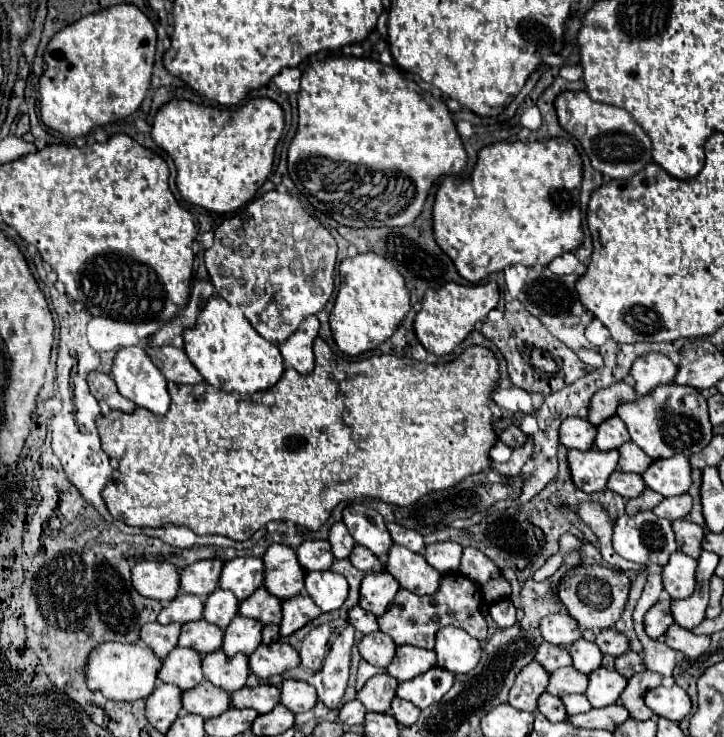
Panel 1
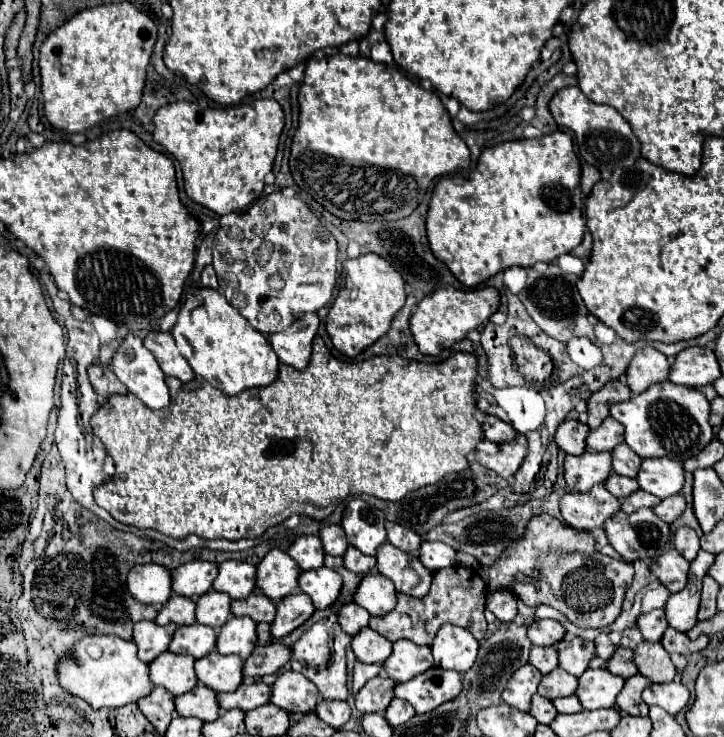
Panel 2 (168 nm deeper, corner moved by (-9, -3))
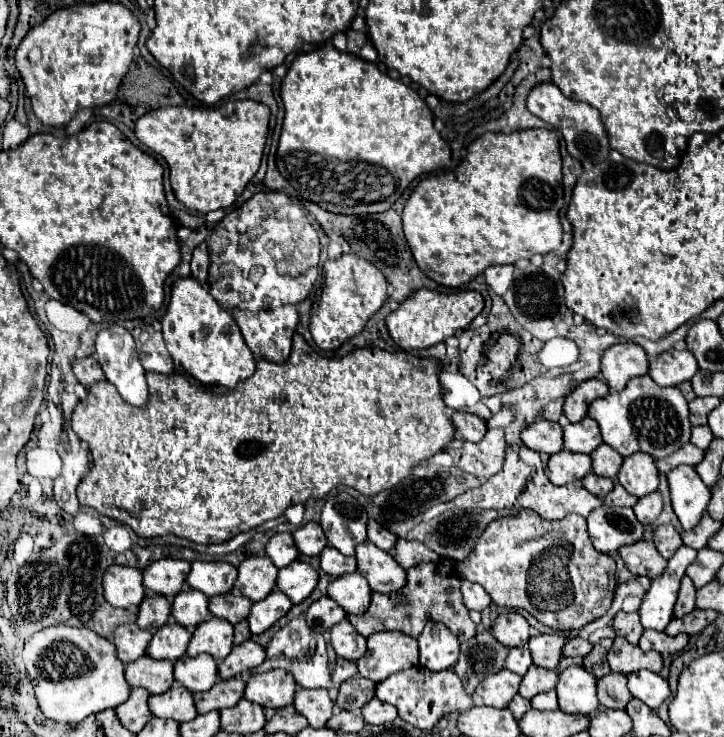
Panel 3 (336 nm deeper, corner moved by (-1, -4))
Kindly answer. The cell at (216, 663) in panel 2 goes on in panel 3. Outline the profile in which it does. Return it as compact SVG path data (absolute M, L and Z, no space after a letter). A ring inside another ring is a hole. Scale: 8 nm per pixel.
M200 654L196 658L182 656L174 662L174 680L184 684L190 692L206 692L218 680L216 662L208 654Z

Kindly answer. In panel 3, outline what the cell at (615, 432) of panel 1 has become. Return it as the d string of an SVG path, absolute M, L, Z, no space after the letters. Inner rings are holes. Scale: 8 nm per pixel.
M582 418L576 424L564 426L564 448L570 452L580 452L580 454L590 454L596 450L602 442L600 428L596 420L592 418Z

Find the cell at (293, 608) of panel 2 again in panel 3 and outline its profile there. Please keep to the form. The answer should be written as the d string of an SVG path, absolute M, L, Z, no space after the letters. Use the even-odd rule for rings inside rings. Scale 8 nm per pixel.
M274 590L268 598L252 604L252 612L248 614L248 620L246 620L250 626L250 632L252 634L264 632L274 622L278 622L282 616L286 616L290 606L292 602L280 590Z

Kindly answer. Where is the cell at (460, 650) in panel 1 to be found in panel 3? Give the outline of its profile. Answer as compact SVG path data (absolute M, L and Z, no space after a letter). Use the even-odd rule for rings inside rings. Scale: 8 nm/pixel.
M428 622L418 636L420 666L428 670L448 670L456 664L460 654L458 638L448 632L442 622Z

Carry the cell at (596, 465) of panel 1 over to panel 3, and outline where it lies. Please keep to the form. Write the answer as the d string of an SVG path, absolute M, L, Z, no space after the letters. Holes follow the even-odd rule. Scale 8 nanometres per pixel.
M560 450L548 460L548 478L554 486L564 486L568 482L580 482L588 472L592 472L592 460L588 454L574 454Z

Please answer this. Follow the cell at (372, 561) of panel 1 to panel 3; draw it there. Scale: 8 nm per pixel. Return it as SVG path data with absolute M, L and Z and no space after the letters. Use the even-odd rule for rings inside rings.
M326 546L320 552L320 570L324 570L326 574L330 574L334 578L356 572L356 558L342 556L340 552L336 552L336 548Z

